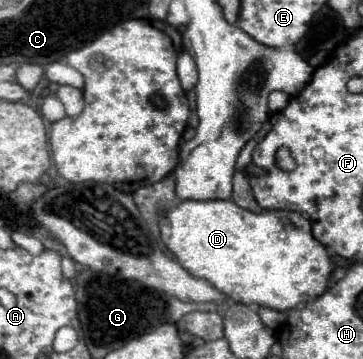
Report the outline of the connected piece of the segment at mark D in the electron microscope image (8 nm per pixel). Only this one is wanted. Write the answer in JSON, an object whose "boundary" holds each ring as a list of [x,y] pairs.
{"boundary":[[[184,200],[160,216],[160,232],[162,242],[192,276],[208,280],[216,290],[242,304],[258,304],[278,312],[298,308],[300,304],[324,294],[334,272],[332,258],[314,238],[310,220],[292,210],[262,210],[252,214],[230,200]]]}

